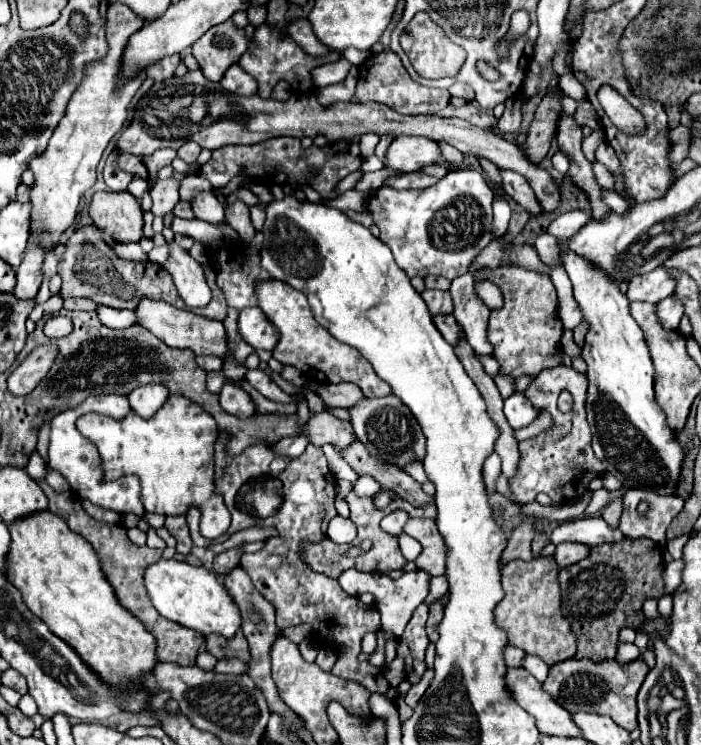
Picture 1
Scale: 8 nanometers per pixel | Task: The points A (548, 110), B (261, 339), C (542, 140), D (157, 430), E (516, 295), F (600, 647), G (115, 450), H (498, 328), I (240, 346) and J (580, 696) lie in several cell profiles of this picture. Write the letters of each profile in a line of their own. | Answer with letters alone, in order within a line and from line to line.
A C
B
D G
E H
F
I
J

